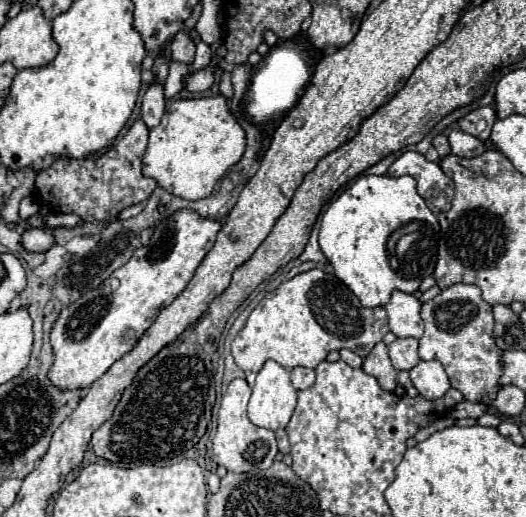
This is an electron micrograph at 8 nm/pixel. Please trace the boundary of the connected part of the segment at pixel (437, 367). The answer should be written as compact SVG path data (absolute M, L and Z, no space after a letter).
M437 360L419 362L413 370L409 370L413 386L419 390L419 394L427 400L435 400L447 392L449 378L443 370L443 364Z

